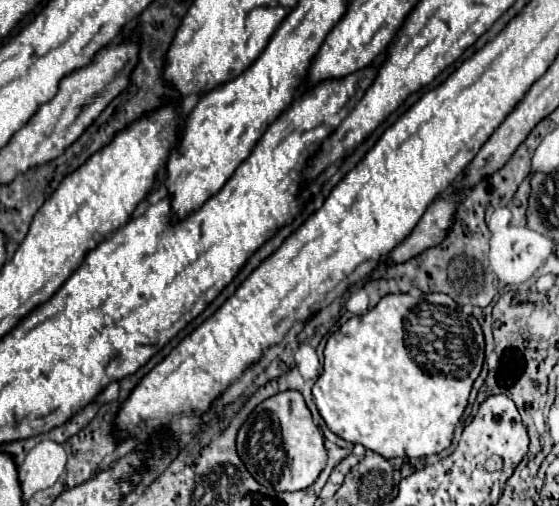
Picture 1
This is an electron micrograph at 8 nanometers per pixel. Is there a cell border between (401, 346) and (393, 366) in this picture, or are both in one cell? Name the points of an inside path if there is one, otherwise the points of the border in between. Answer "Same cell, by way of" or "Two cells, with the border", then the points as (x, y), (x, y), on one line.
Same cell, by way of (400, 357)

